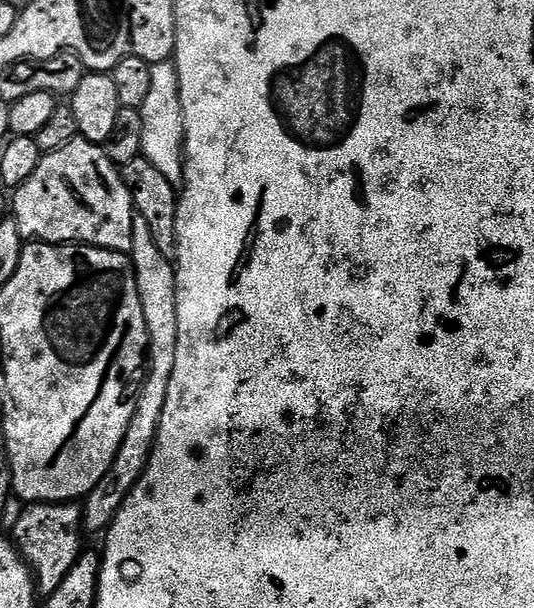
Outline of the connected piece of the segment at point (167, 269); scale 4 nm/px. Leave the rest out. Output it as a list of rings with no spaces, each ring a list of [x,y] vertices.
[[[139,217],[133,220],[133,248],[129,255],[137,280],[137,296],[141,296],[141,312],[145,312],[147,329],[147,364],[145,377],[135,399],[133,420],[125,428],[125,440],[105,476],[97,480],[95,487],[82,499],[83,528],[88,535],[106,531],[115,519],[121,504],[137,484],[147,467],[151,449],[155,446],[161,424],[161,412],[165,408],[165,396],[169,392],[169,376],[173,376],[173,364],[177,364],[177,288],[175,287],[176,263],[167,258],[153,244],[149,224]]]

